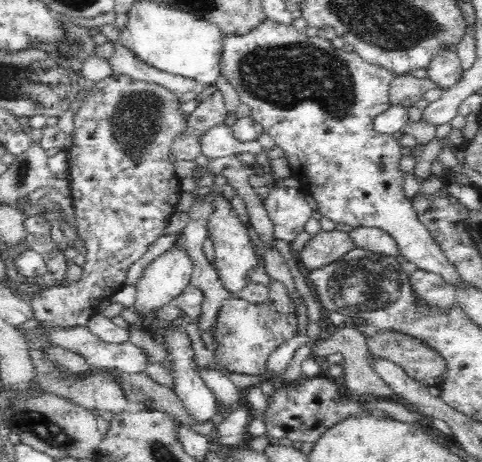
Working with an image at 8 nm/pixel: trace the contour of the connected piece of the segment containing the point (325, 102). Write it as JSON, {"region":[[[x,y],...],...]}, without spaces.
{"region":[[[268,18],[256,26],[252,35],[224,34],[219,67],[222,76],[238,92],[241,103],[250,106],[250,116],[284,151],[292,169],[291,176],[300,181],[302,192],[315,198],[322,216],[335,224],[349,224],[353,228],[382,229],[398,243],[400,254],[418,268],[434,271],[454,288],[466,283],[419,221],[412,200],[404,195],[404,177],[398,165],[402,158],[399,142],[392,135],[378,134],[373,130],[373,118],[393,105],[389,84],[396,74],[369,64],[356,51],[346,52],[318,35],[308,36],[292,24],[280,24]]]}

